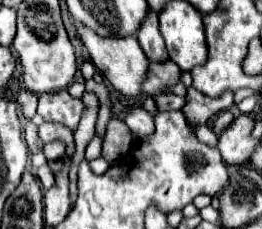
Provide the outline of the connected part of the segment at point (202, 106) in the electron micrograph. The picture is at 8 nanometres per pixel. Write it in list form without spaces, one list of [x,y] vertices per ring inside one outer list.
[[[188,87],[186,105],[182,107],[182,113],[184,113],[188,125],[192,129],[196,129],[198,125],[208,123],[208,119],[214,117],[218,111],[230,109],[234,105],[232,95],[234,93],[222,93],[220,97],[212,99],[212,97],[206,97],[204,93],[198,93],[194,87]]]

